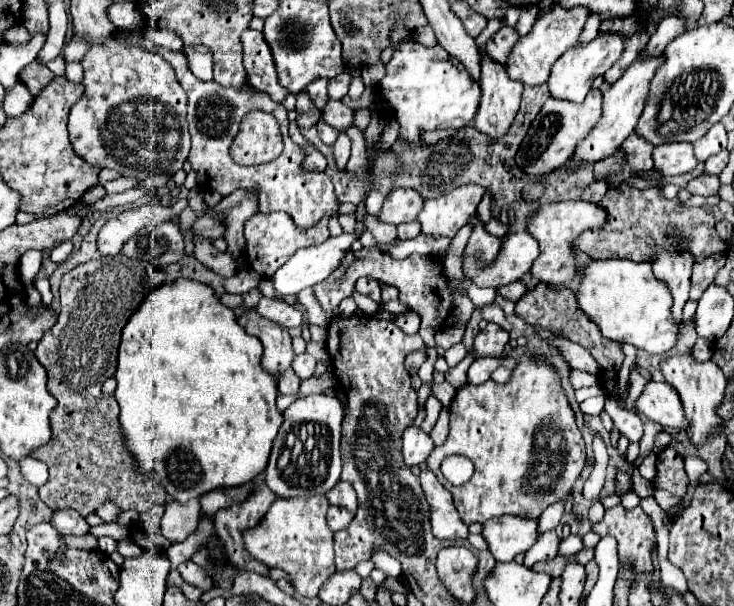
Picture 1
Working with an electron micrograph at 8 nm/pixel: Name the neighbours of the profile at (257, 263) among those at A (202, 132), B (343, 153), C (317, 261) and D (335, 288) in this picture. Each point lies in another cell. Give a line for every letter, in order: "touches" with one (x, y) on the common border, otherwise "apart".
A: touches (293, 218)
B: apart
C: touches (296, 251)
D: apart

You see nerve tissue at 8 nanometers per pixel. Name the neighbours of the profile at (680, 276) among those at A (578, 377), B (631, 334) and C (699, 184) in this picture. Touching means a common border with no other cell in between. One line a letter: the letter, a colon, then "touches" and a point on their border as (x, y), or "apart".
A: apart
B: touches (669, 293)
C: apart

